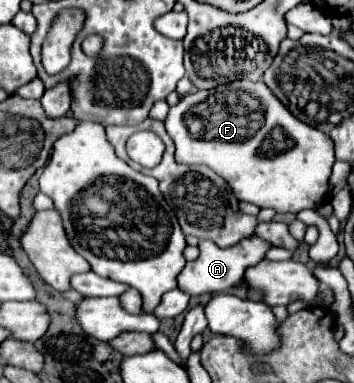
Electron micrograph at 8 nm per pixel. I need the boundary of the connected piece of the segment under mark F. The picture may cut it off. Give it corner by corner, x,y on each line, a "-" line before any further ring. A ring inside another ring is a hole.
239,80
215,90
187,94
173,106
165,118
167,134
175,142
175,160
179,164
203,164
217,172
241,202
259,208
273,208
277,214
319,208
327,198
327,182
335,162
333,142
323,132
297,120
263,82

